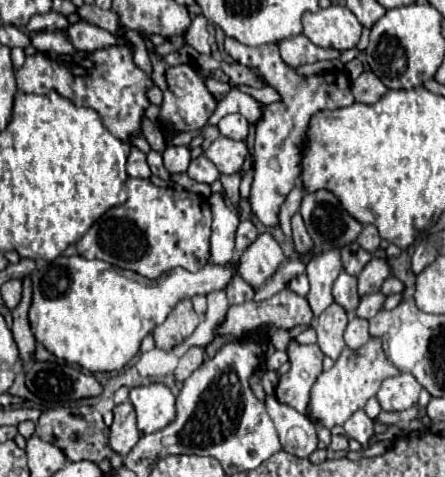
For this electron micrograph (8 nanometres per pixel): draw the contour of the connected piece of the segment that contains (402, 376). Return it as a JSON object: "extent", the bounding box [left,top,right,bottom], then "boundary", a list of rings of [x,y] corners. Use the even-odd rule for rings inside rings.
{"extent":[377,373,421,411],"boundary":[[[399,373],[381,383],[377,399],[385,411],[403,411],[417,403],[421,389],[411,373]]]}

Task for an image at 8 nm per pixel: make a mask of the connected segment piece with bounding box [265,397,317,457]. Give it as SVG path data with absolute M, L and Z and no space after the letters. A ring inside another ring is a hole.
M267 397L265 407L275 423L279 441L287 453L297 457L309 457L317 449L315 423L307 415L285 403L279 403L275 397Z

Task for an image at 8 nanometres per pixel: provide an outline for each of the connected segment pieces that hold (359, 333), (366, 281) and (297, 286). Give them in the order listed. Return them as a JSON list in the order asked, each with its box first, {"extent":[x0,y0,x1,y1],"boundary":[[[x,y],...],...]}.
[{"extent":[345,317,369,349],"boundary":[[[353,317],[345,329],[345,343],[349,349],[359,349],[369,341],[369,323],[365,319]]]},{"extent":[359,257,391,297],"boundary":[[[373,257],[365,269],[359,273],[359,297],[363,295],[369,295],[369,293],[377,293],[383,285],[383,281],[391,275],[387,263],[383,259],[377,259]]]},{"extent":[289,273,309,297],"boundary":[[[303,273],[303,275],[297,275],[295,279],[291,279],[291,281],[289,281],[289,289],[291,289],[293,293],[297,293],[299,297],[305,297],[305,295],[307,295],[307,291],[309,291],[307,275]]]}]

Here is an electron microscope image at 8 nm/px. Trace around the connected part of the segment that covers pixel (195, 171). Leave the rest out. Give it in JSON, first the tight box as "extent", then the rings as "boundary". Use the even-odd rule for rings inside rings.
{"extent":[187,155,221,185],"boundary":[[[201,155],[201,157],[197,157],[197,159],[191,161],[191,165],[189,165],[189,169],[187,169],[187,175],[189,175],[191,179],[199,181],[199,183],[211,185],[213,181],[219,179],[221,173],[219,173],[219,169],[217,169],[205,155]]]}

